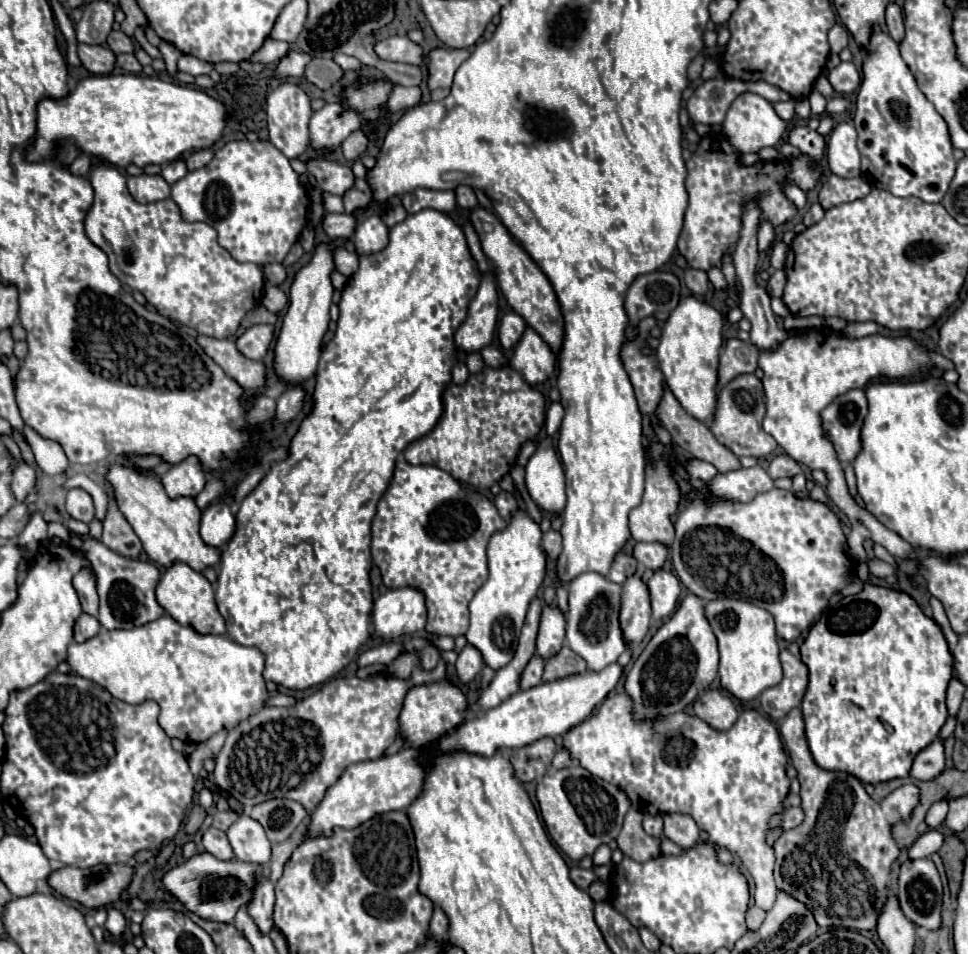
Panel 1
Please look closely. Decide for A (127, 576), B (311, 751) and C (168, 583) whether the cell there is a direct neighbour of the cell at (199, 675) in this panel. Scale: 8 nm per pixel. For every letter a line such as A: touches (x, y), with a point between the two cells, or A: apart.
A: touches (133, 626)
B: touches (247, 718)
C: touches (193, 626)

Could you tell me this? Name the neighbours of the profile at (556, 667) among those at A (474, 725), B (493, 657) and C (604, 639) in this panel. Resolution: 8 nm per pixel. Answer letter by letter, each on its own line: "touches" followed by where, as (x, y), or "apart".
A: touches (565, 676)
B: apart
C: touches (577, 654)

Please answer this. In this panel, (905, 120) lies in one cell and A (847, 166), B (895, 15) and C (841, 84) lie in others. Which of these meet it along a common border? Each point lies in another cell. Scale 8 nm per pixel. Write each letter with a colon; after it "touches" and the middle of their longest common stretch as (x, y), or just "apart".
A: touches (857, 146)
B: touches (892, 38)
C: touches (860, 83)

